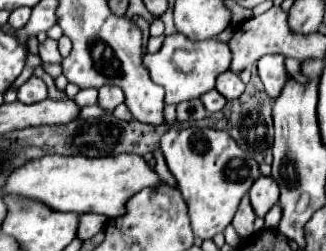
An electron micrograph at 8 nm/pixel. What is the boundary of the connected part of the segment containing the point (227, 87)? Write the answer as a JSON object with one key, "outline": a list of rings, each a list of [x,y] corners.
{"outline":[[[223,72],[217,76],[217,86],[215,86],[227,100],[233,100],[233,98],[239,98],[245,90],[245,84],[241,82],[241,78],[233,72]]]}

